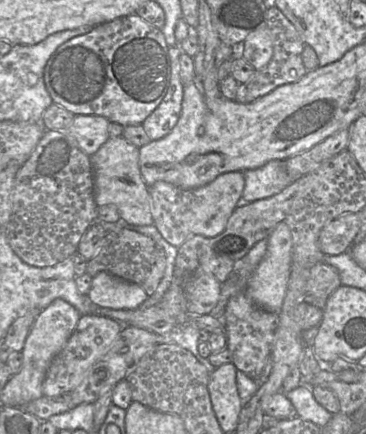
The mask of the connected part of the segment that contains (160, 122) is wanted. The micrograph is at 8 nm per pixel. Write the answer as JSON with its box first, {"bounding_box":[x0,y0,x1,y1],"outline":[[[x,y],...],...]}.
{"bounding_box":[141,46,184,140],"outline":[[[179,46],[169,47],[172,59],[172,78],[169,90],[157,108],[141,124],[150,140],[168,135],[177,124],[182,107],[183,84],[180,78],[179,56],[184,53]]]}

